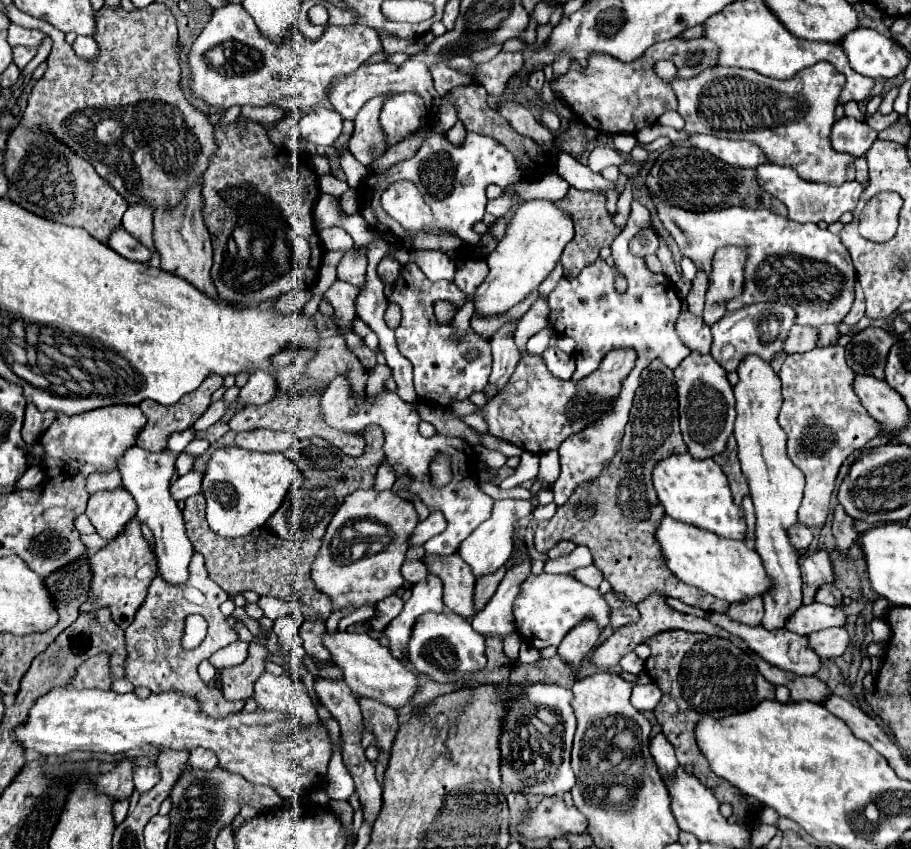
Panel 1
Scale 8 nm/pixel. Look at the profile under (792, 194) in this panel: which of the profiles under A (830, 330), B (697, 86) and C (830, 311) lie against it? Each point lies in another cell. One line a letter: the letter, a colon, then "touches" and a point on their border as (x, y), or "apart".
A: apart
B: touches (806, 179)
C: touches (800, 221)

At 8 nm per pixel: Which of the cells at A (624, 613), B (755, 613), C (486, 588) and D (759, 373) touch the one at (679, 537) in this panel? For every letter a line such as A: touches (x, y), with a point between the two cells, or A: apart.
A: apart
B: touches (747, 598)
C: apart
D: touches (764, 570)

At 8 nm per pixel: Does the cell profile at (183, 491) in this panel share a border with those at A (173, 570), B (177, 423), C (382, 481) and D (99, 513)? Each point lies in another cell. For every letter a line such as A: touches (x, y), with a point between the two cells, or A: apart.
A: touches (171, 493)
B: apart
C: apart
D: apart

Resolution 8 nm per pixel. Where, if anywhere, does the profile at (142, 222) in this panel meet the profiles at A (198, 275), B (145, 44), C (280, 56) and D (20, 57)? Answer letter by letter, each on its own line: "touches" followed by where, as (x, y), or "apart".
A: touches (154, 241)
B: touches (145, 203)
C: apart
D: apart

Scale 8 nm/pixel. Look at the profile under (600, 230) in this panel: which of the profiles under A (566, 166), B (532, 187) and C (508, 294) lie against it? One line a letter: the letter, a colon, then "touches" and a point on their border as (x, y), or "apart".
A: touches (587, 190)
B: touches (563, 196)
C: touches (572, 224)

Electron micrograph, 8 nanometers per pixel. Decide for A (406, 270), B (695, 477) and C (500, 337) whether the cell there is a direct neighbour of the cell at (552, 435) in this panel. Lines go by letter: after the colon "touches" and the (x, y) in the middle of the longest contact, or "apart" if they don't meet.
A: touches (458, 400)
B: apart
C: touches (517, 362)

